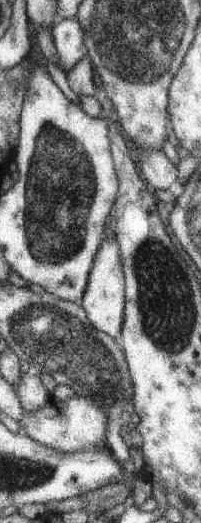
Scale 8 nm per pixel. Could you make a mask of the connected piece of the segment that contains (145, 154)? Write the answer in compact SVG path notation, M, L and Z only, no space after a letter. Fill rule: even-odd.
M137 148L141 175L154 190L165 190L176 181L176 165L171 163L162 150Z

